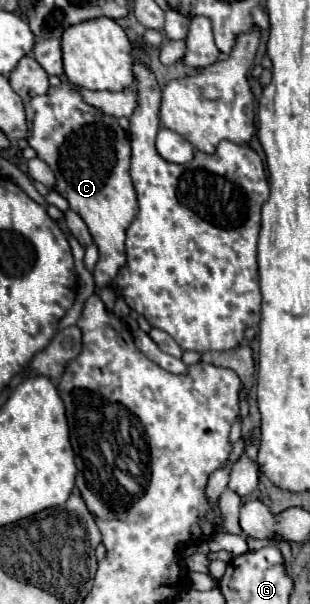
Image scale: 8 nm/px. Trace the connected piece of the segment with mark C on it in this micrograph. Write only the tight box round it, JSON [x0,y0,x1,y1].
[26,82,138,288]

